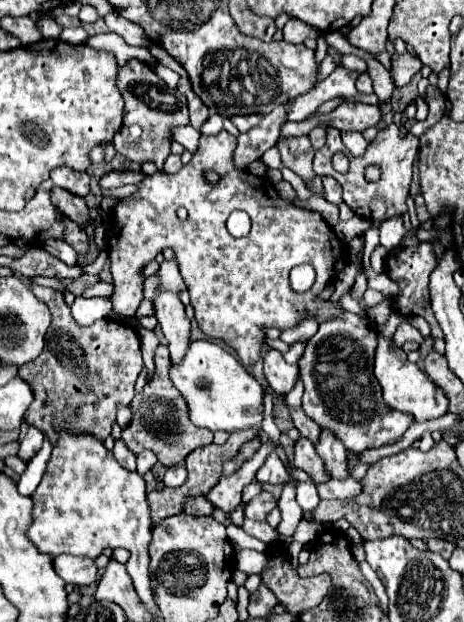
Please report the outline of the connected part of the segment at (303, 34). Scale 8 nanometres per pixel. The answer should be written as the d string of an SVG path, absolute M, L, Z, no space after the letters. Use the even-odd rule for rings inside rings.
M294 18L288 20L288 24L284 26L282 32L284 32L284 40L290 44L302 44L306 38L318 40L318 36L320 36L318 30L312 30L312 26L304 26L304 24L296 22Z

